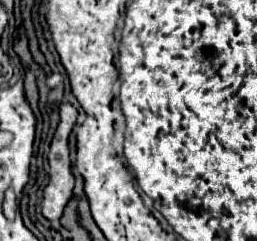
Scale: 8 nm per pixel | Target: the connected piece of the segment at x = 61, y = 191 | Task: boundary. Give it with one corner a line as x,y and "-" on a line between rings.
71,105
59,107
59,125
51,139
49,149
49,181
45,185
45,197
41,213
51,223
57,223
63,215
67,201
73,191
73,173
69,161
69,133
77,121
77,111

